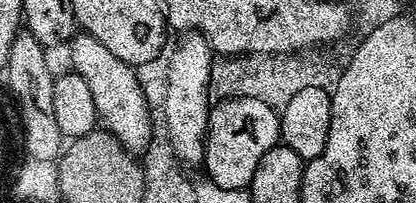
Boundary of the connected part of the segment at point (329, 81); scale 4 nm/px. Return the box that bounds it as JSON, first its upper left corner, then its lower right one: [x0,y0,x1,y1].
[210,54,341,110]

